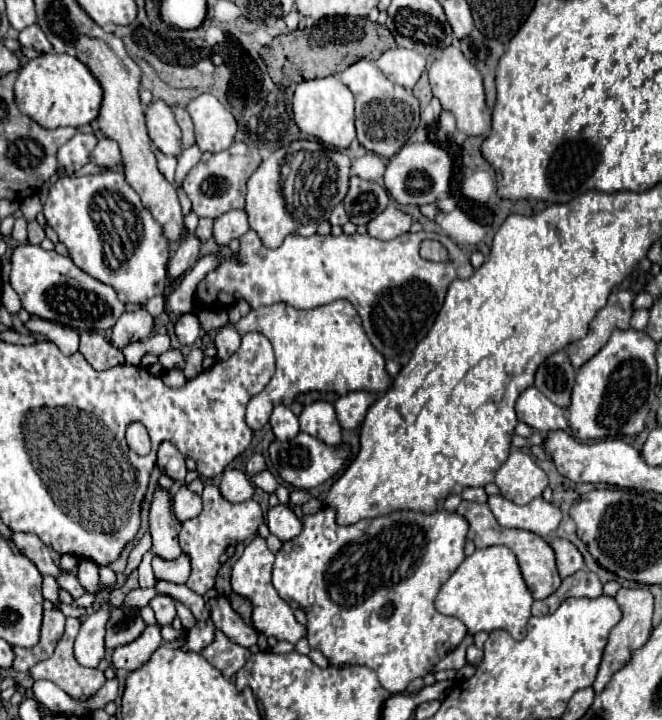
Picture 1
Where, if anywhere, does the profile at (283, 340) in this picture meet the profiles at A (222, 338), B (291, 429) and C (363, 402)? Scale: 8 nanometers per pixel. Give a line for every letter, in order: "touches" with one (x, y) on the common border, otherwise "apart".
A: touches (236, 331)
B: touches (273, 408)
C: touches (360, 390)

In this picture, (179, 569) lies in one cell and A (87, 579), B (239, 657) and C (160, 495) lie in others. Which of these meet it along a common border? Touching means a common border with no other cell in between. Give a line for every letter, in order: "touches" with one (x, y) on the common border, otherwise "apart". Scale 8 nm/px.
A: apart
B: apart
C: touches (167, 559)

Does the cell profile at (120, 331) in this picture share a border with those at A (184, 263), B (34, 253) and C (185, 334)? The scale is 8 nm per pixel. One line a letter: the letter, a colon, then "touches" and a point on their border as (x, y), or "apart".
A: apart
B: touches (117, 320)
C: apart

